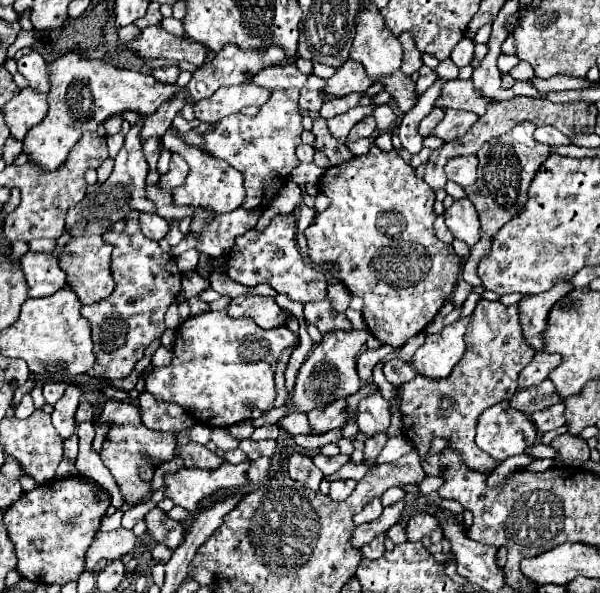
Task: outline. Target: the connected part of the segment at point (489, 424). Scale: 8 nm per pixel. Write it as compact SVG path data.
M508 401L488 407L478 417L476 445L496 461L524 453L536 439L538 431L532 419L520 411L512 411Z

